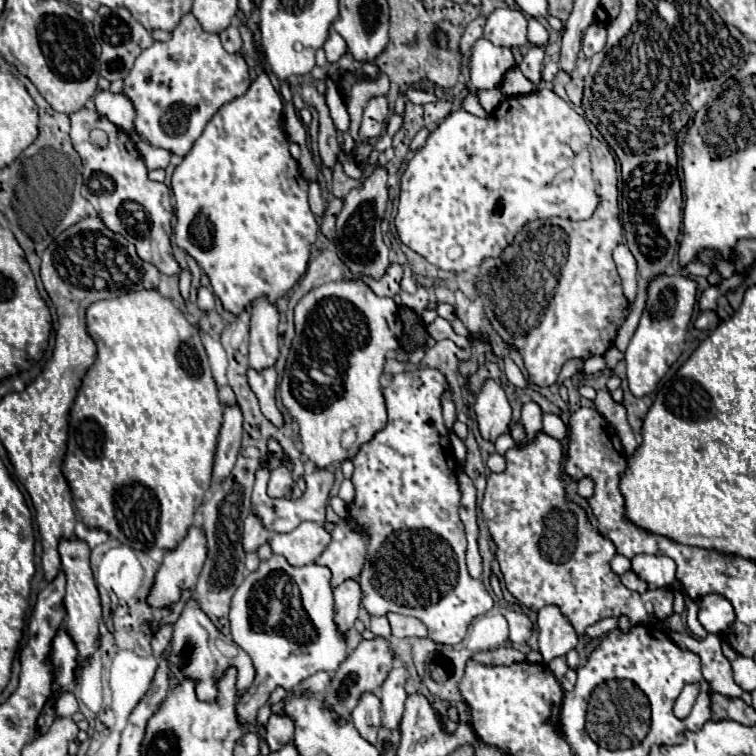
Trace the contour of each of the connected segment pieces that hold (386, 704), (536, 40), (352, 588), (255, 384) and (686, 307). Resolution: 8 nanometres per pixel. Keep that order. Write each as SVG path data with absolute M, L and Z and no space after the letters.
M403 666L393 668L385 682L381 684L381 704L383 704L383 724L387 728L397 728L403 716L403 704L407 698L405 692L407 670Z
M529 18L529 42L531 44L547 44L549 32L543 28L543 24L535 18Z
M349 578L337 588L333 588L335 594L335 622L339 624L341 632L347 632L353 622L357 620L359 604L361 604L361 586L357 578Z
M267 368L265 372L253 372L249 370L249 384L253 392L259 398L259 406L263 416L277 428L283 426L283 414L279 412L275 404L275 392L277 392L277 374L275 368Z
M657 276L649 284L649 296L647 306L643 310L641 322L625 350L625 362L627 362L627 382L633 392L633 396L641 398L649 392L653 392L659 384L659 380L667 374L671 364L681 356L687 324L693 314L693 306L697 302L697 284L685 276Z

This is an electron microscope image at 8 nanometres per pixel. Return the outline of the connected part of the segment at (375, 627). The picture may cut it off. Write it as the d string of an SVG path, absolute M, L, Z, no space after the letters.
M371 616L371 632L375 636L385 636L391 638L391 628L389 628L389 620L387 616Z

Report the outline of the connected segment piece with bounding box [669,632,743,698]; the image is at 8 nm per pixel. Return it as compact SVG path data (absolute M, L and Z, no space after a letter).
M669 632L669 636L679 648L699 654L703 664L703 676L713 692L719 692L729 698L737 698L743 694L743 690L733 680L731 662L721 652L719 636L709 634L707 638L695 638L693 634L679 634L679 632Z

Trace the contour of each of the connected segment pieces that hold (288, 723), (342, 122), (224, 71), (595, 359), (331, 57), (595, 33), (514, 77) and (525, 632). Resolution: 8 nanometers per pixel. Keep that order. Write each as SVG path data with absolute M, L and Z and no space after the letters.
M271 716L267 722L267 744L275 752L293 738L293 720L281 720L281 716Z
M327 80L325 102L329 106L329 112L331 112L331 118L333 118L335 126L339 130L347 130L349 128L349 114L347 114L347 108L345 108L345 102L343 102L343 96L341 96L339 88L331 80Z
M193 14L183 16L181 24L171 34L173 36L169 42L155 42L151 48L147 48L139 54L129 76L125 78L123 94L135 106L137 134L157 148L167 148L179 156L185 156L185 152L189 152L189 148L193 146L193 140L197 140L201 136L203 128L213 118L213 114L229 100L243 96L247 92L251 78L249 78L249 68L247 68L243 56L225 52L219 36L205 32Z
M591 356L585 360L585 366L581 368L585 374L597 374L597 372L603 372L607 370L605 366L605 356Z
M331 30L331 36L329 36L329 40L325 42L323 50L325 50L327 62L329 62L329 64L335 64L335 62L347 52L347 44L345 44L345 40L343 40L337 32Z
M591 24L585 32L583 32L583 40L581 40L581 50L587 58L591 58L593 54L601 52L603 46L605 46L605 38L607 38L607 32L605 32L605 26L599 26L599 24Z
M513 66L509 72L505 72L503 82L501 82L501 94L503 96L521 96L521 94L529 94L535 90L535 84L529 82L521 70L517 66Z
M505 610L505 618L507 618L509 630L511 630L509 640L511 640L515 646L527 642L529 636L531 636L531 630L533 630L533 622L529 620L529 616L527 616L527 614L513 612L513 610Z

